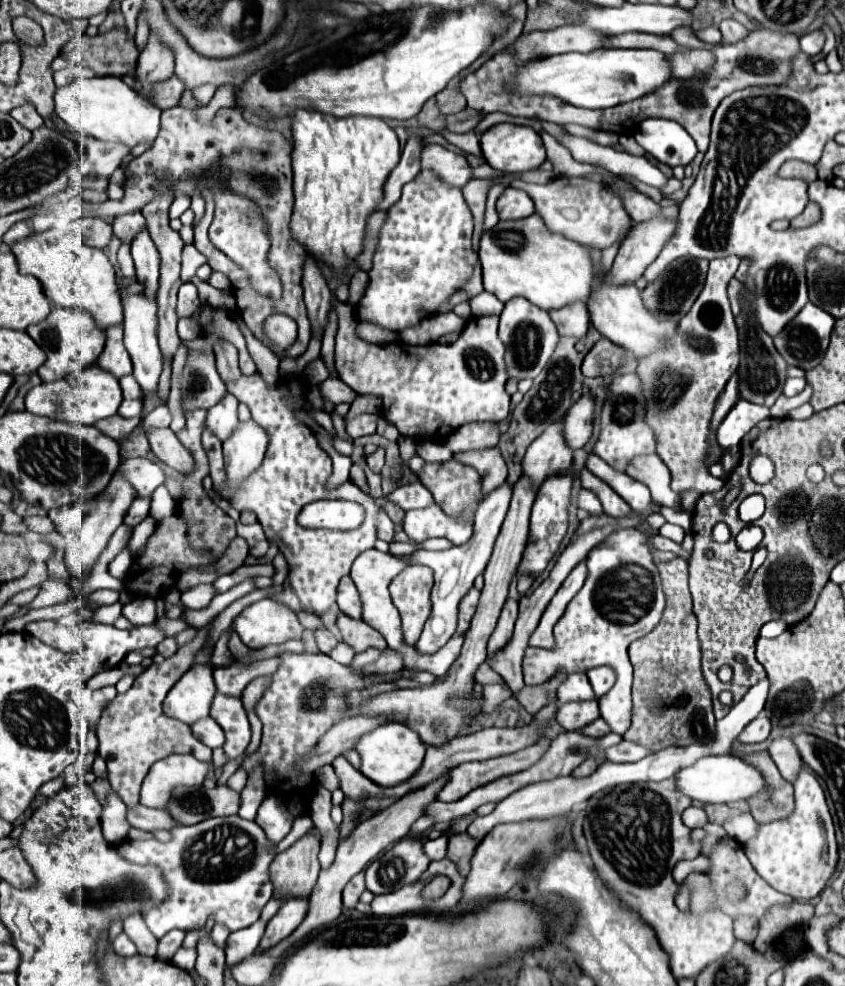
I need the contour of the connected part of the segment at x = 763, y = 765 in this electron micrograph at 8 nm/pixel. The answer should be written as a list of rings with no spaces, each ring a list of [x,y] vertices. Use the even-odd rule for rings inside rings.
[[[730,750],[730,754],[744,758],[748,764],[758,768],[760,774],[764,776],[766,784],[764,784],[762,792],[758,792],[756,796],[746,800],[754,820],[768,822],[768,820],[778,820],[778,818],[788,816],[788,812],[792,812],[792,808],[794,808],[792,784],[782,778],[782,774],[778,772],[778,768],[772,762],[772,758],[768,756],[768,752],[764,750],[764,752],[742,754],[736,750]]]

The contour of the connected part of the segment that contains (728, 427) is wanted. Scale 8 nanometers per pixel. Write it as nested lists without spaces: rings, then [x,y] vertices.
[[[738,400],[718,427],[716,436],[718,444],[722,448],[738,444],[760,420],[768,416],[770,416],[768,408],[756,406],[748,400]]]

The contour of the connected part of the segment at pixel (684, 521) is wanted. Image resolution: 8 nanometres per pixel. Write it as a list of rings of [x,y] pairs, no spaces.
[[[665,508],[665,511],[655,511],[661,513],[667,522],[682,526],[686,533],[689,533],[692,528],[692,515],[690,512],[676,512],[671,508]]]

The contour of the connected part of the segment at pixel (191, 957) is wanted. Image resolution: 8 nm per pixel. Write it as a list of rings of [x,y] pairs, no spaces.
[[[180,947],[176,954],[174,954],[174,958],[172,958],[172,964],[174,966],[178,966],[178,968],[184,968],[184,970],[192,970],[195,966],[197,958],[197,950],[196,948],[184,948]]]

